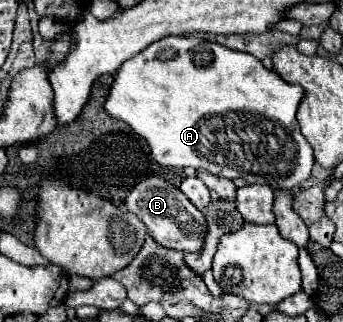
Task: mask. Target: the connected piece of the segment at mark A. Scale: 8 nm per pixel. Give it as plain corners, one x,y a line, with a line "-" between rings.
166,36
166,38
150,44
146,50
142,50
142,54
138,54
132,60
122,64
122,68
118,70
118,76
112,82
110,94
104,102
104,110
108,116
126,122
138,136
142,136
150,146
152,158
162,166
172,166
172,168
192,166
196,170
204,168
204,170
224,176
228,180
242,178
248,184
268,184
274,190
292,190
294,186
298,186
306,180
306,138
300,134
300,128
296,122
296,110
302,100
302,94
304,94
304,90
300,86
284,82
282,78
278,78
278,74
274,70
264,68
260,60
256,60
254,56
250,56
246,52
236,52
226,46
220,46
220,44
202,40
202,38
194,38
194,36

